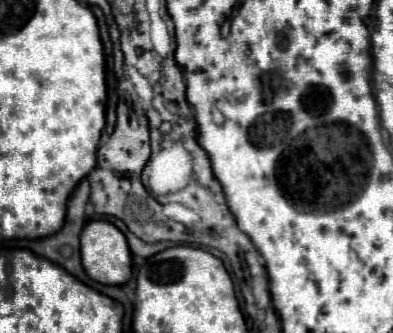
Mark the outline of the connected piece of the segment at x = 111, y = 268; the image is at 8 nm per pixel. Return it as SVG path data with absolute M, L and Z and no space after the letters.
M90 220L84 226L80 234L80 258L82 258L84 272L100 284L118 286L118 284L124 284L132 274L132 258L130 258L130 250L124 234L114 224L104 220Z

